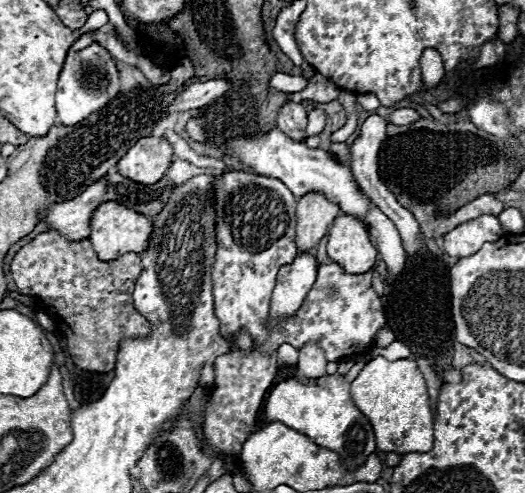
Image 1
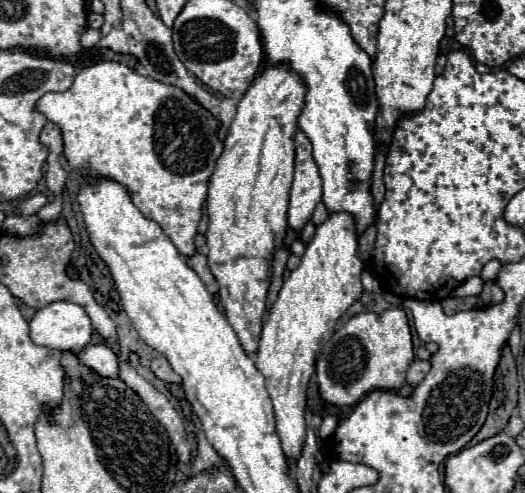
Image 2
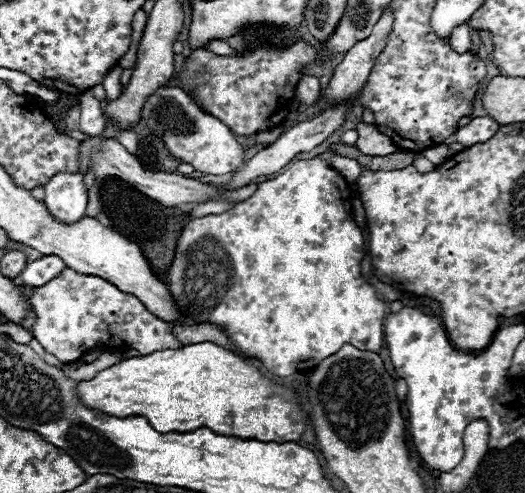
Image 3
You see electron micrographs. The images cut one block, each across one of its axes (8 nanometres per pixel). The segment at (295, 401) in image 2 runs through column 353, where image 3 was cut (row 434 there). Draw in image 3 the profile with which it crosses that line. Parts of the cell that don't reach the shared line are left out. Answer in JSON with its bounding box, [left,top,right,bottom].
[78,342,306,444]

